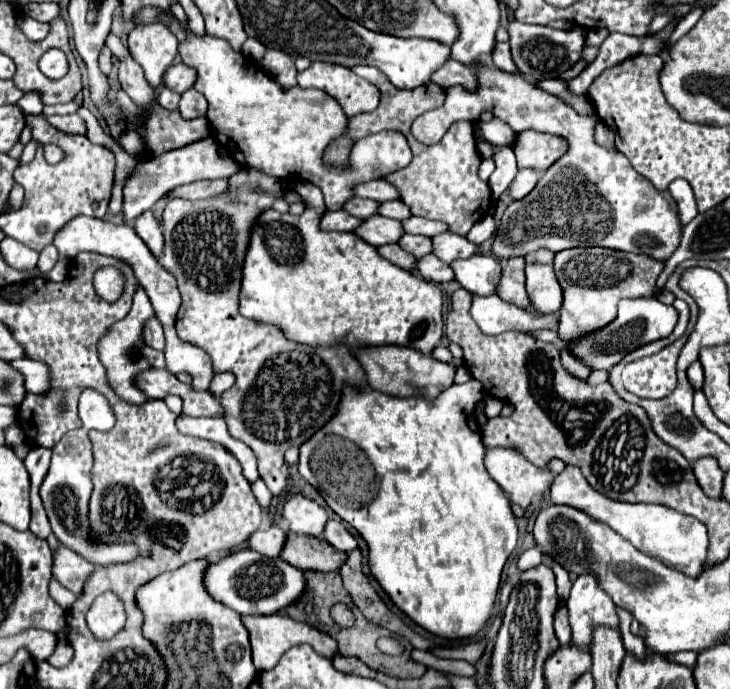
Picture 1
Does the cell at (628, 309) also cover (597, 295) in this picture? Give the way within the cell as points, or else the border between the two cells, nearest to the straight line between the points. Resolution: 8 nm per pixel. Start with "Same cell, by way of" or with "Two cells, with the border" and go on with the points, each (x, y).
Two cells, with the border (590, 336), (614, 322), (614, 319), (617, 317), (619, 302), (622, 299), (652, 298), (656, 295)

